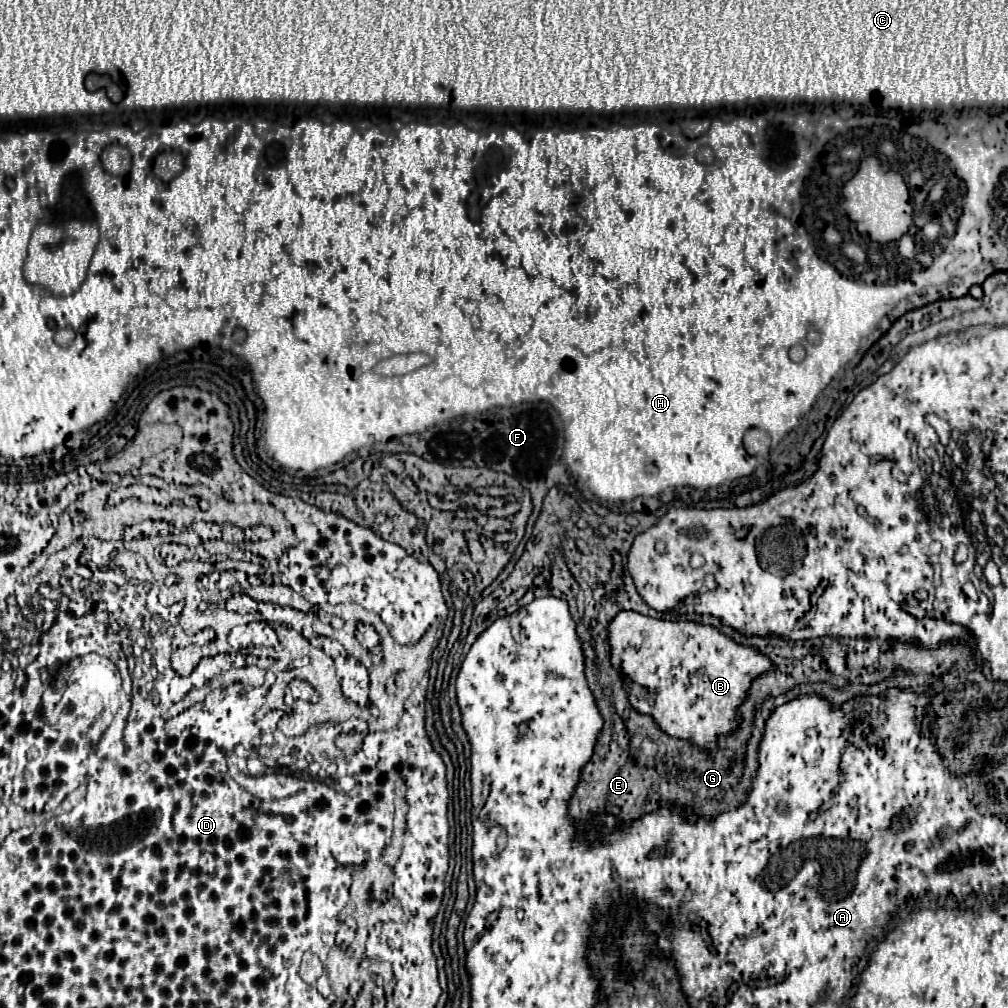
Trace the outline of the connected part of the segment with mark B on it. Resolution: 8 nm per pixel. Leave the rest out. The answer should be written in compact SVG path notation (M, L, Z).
M620 611L606 627L610 645L610 663L620 667L622 679L632 681L628 703L640 715L650 715L660 731L670 737L686 739L702 751L718 747L718 739L738 729L738 707L746 701L752 681L776 669L776 665L754 647L736 643L712 625L694 621L668 621L646 617L636 611Z

